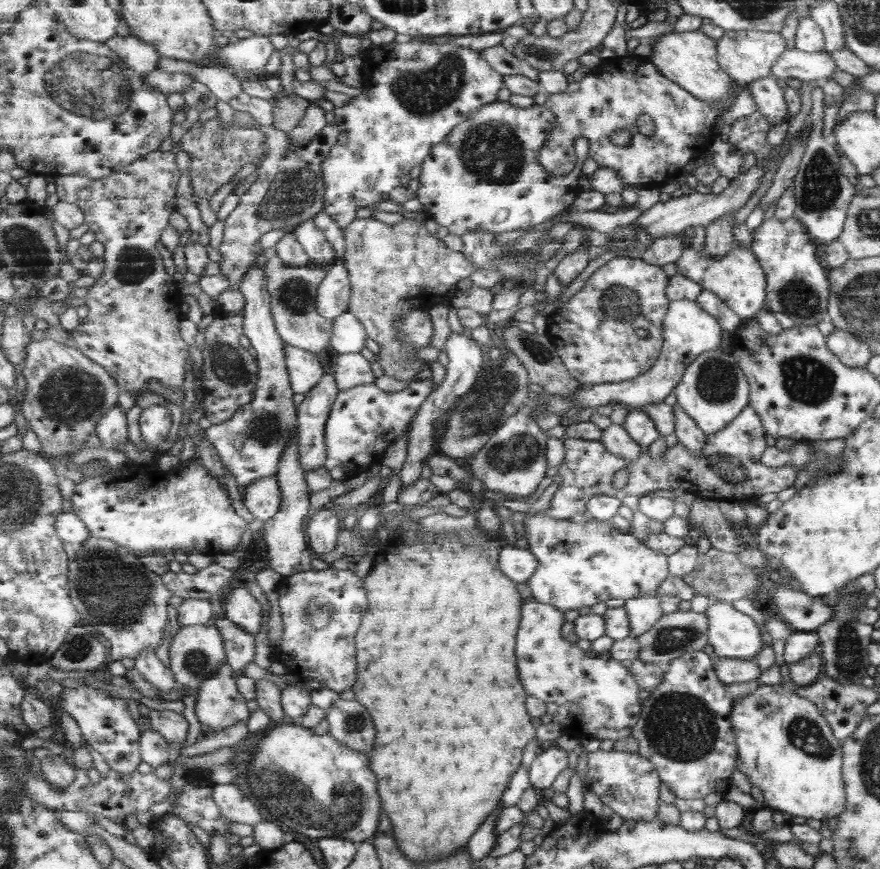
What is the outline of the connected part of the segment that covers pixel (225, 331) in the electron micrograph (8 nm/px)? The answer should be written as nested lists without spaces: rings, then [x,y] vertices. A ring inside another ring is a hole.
[[[224,311],[222,316],[218,316],[207,328],[207,343],[202,349],[204,355],[202,386],[209,393],[205,398],[205,416],[214,425],[233,420],[234,414],[240,408],[256,399],[261,366],[256,353],[251,348],[242,346],[242,336],[245,335],[244,321],[244,314]]]

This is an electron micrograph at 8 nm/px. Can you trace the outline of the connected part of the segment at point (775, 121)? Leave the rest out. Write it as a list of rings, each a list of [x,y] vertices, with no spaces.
[[[773,76],[748,83],[752,99],[758,106],[757,112],[768,118],[772,127],[788,122],[790,114],[783,88],[776,83]]]

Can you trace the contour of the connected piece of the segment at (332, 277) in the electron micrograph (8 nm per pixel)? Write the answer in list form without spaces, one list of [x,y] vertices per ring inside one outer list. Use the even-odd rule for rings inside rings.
[[[340,260],[328,269],[327,278],[320,288],[319,310],[329,320],[336,320],[347,314],[351,308],[353,287],[351,275],[344,261]]]

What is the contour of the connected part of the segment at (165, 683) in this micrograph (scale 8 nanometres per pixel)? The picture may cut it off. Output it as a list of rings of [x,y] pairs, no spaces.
[[[146,650],[135,659],[135,668],[147,681],[162,692],[172,692],[179,680],[172,666],[168,667],[154,650]]]

